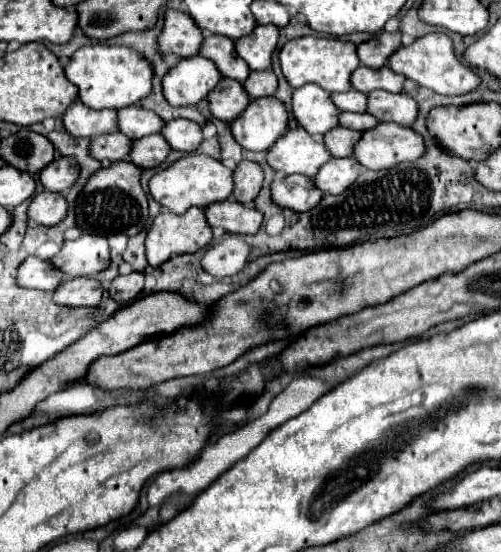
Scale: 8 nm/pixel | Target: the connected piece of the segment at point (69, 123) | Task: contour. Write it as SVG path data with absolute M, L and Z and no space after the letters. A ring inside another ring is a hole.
M74 102L66 112L64 112L64 126L68 134L72 136L98 136L98 134L108 134L116 132L116 112L102 110L94 112L92 108L86 108L84 104Z

